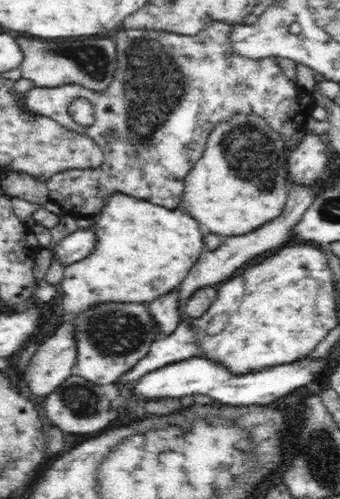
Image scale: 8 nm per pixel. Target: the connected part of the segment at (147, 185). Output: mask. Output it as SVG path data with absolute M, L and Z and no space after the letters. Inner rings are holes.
M214 22L208 23L198 34L194 36L186 36L181 34L174 34L171 32L157 31L154 29L148 30L122 30L116 34L116 48L118 48L118 72L114 75L114 80L111 81L110 86L105 91L94 91L89 88L82 87L79 84L66 84L60 87L46 88L46 87L34 87L27 90L24 93L24 100L22 100L23 110L26 110L28 114L40 115L52 120L58 121L58 124L65 125L67 129L82 133L82 135L89 136L91 139L95 139L98 143L98 147L101 148L103 153L103 160L100 167L96 168L74 168L66 169L62 172L56 172L47 181L45 181L48 190L50 191L49 197L52 198L51 206L64 213L72 212L72 214L91 214L95 217L100 210L104 207L104 197L113 193L126 193L128 196L138 197L140 200L150 201L152 204L162 205L167 209L178 208L178 202L180 196L183 194L185 176L189 173L189 170L193 167L193 164L203 155L206 148L207 136L214 130L215 125L222 123L223 121L232 118L235 114L245 113L258 115L264 119L270 129L276 131L276 135L280 135L282 143L285 144L286 150L293 146L296 138L292 137L294 132L300 133L300 128L303 128L306 121L311 117L311 112L314 110L316 102L313 92L303 89L298 85L296 81L290 80L286 77L286 73L281 68L279 62L274 57L266 58L246 58L240 56L232 46L231 32L234 23L222 23ZM76 96L83 96L87 98L94 107L94 124L83 127L72 121L72 117L68 115L68 106L70 100Z

